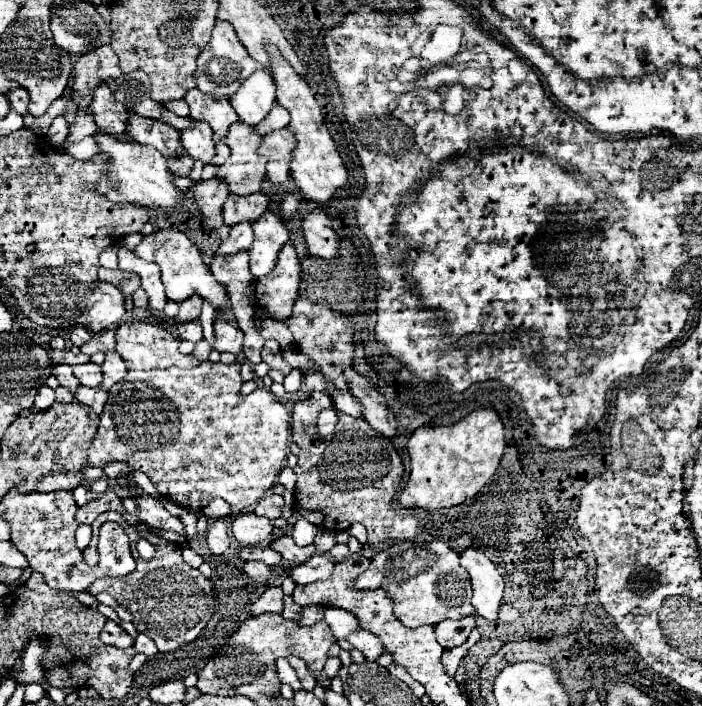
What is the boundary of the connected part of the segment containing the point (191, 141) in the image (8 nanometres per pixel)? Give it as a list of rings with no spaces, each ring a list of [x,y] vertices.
[[[196,122],[192,128],[182,130],[180,138],[182,138],[182,146],[192,158],[204,164],[212,162],[216,150],[214,150],[214,140],[212,140],[212,128],[208,126],[208,122]]]

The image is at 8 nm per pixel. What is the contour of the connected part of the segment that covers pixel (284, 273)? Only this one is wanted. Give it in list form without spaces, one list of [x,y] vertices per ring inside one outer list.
[[[286,242],[280,250],[278,262],[270,274],[256,280],[258,306],[266,308],[276,320],[286,320],[292,314],[292,304],[300,290],[300,270],[294,244]]]

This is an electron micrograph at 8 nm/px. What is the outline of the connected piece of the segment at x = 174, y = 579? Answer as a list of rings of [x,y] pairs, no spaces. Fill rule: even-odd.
[[[104,512],[96,518],[96,522],[92,522],[92,539],[90,546],[84,550],[84,560],[88,564],[96,564],[100,524],[108,522],[108,520],[118,522],[126,530],[126,534],[130,538],[134,560],[136,560],[136,570],[122,578],[100,578],[88,588],[88,592],[92,596],[96,596],[100,592],[108,592],[122,606],[130,608],[134,614],[136,630],[148,634],[156,642],[156,648],[160,652],[178,650],[178,648],[194,642],[200,636],[200,598],[208,598],[208,580],[202,574],[198,576],[198,570],[194,570],[182,562],[178,544],[158,538],[156,534],[144,536],[156,548],[154,558],[152,560],[140,558],[136,552],[136,542],[138,542],[136,530],[122,518],[122,514],[116,514],[116,512]]]

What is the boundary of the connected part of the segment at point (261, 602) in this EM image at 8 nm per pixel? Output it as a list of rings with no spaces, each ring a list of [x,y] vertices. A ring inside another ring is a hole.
[[[272,586],[268,588],[254,604],[252,604],[252,614],[264,614],[264,612],[272,612],[272,614],[280,614],[284,608],[284,594],[280,586]]]

